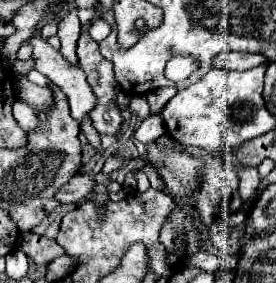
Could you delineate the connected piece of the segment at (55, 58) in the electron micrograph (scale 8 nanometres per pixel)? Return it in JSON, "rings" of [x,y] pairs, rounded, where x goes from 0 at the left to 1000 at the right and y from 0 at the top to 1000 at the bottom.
{"rings":[[[152,131],[101,138],[101,159],[116,159],[123,173],[130,244],[246,336],[254,406],[283,435],[297,435],[304,413],[319,413],[326,392],[348,378],[348,336],[326,314],[304,251],[275,230],[254,230],[217,194],[217,180],[181,166]]]}

